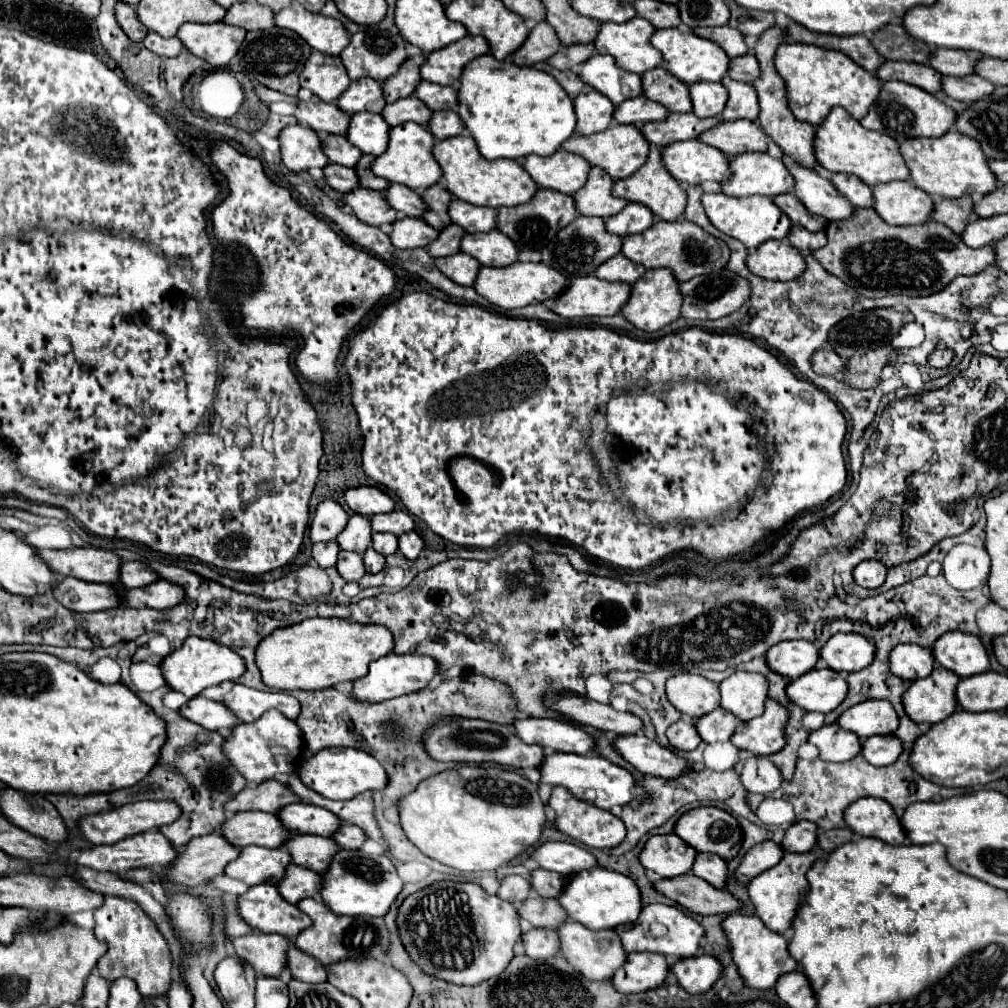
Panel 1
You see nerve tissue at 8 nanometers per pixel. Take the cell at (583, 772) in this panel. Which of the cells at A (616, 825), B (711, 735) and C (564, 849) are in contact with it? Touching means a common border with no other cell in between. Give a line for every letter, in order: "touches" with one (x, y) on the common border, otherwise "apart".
A: touches (580, 799)
B: apart
C: apart

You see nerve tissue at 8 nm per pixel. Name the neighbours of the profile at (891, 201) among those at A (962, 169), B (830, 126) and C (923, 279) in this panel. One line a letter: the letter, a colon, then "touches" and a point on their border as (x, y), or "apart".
A: touches (921, 188)
B: touches (889, 180)
C: touches (894, 224)

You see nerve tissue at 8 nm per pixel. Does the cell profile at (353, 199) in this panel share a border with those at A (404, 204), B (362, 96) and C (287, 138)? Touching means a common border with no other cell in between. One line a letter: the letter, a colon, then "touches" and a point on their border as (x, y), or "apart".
A: touches (390, 204)
B: apart
C: apart

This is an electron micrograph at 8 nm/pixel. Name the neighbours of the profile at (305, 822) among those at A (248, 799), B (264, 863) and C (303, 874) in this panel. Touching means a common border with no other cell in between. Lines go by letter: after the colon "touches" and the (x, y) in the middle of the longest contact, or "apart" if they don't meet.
A: touches (286, 806)
B: apart
C: apart

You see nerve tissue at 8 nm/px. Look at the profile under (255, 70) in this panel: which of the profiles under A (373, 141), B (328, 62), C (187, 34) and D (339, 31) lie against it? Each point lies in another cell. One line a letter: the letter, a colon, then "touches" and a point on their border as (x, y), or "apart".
A: apart
B: touches (303, 68)
C: touches (242, 42)
D: touches (296, 32)

